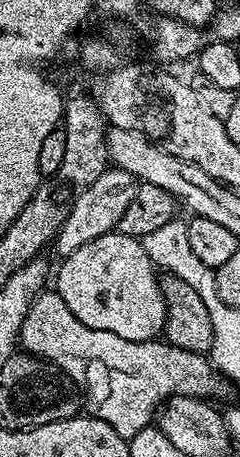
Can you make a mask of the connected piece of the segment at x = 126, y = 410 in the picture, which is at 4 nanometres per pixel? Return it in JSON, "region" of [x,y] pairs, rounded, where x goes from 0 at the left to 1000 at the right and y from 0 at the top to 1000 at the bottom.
{"region":[[[217,630],[188,632],[150,650],[142,665],[125,665],[125,683],[108,683],[108,700],[92,700],[75,748],[113,772],[238,801],[292,829],[304,847],[342,864],[346,895],[379,912],[458,928],[492,954],[538,963],[625,930],[642,908],[704,871],[867,875],[888,869],[879,862],[913,849],[921,836],[892,816],[888,794],[854,777],[775,770],[717,757],[696,744],[508,744],[508,735],[475,735],[475,726],[425,726],[342,709],[342,700],[325,700],[325,691],[275,674],[275,656],[258,656],[258,648]]]}

